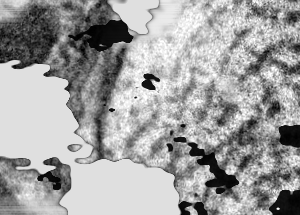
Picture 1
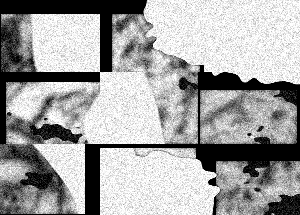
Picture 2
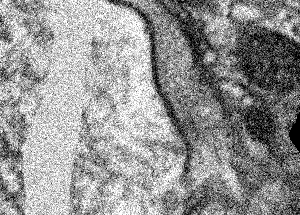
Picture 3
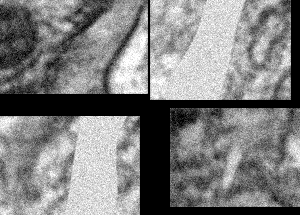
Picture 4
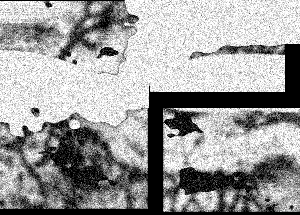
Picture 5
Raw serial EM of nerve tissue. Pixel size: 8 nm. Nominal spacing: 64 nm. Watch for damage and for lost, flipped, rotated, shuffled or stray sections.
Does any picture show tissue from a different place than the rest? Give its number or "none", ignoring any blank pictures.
5

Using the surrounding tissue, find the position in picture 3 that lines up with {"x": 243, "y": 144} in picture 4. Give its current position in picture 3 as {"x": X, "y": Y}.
{"x": 219, "y": 163}

